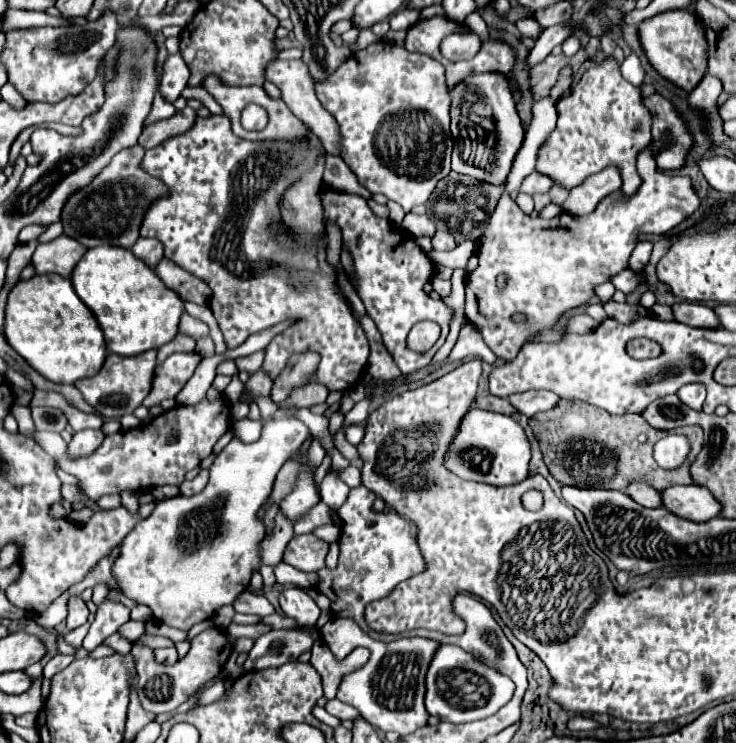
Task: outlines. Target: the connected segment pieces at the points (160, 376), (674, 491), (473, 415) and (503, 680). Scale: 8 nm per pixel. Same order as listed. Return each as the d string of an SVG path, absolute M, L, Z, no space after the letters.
M175 352L163 364L155 368L153 388L149 396L143 400L145 408L161 404L167 398L175 398L185 382L193 376L193 370L199 364L199 356L191 352Z
M671 486L661 492L663 506L685 520L691 522L707 522L715 516L719 516L719 502L707 492L707 488L701 486Z
M471 406L463 416L457 434L445 452L445 468L463 480L485 482L491 486L509 486L529 476L531 450L523 428L507 414L487 412Z
M443 644L433 656L433 662L427 672L425 706L431 716L439 716L441 720L447 720L451 724L483 720L511 700L513 688L515 684L495 668L489 668L487 664L475 660L459 646Z

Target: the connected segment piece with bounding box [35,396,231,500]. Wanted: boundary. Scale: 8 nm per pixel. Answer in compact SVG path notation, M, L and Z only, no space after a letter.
M219 396L217 400L203 398L195 406L175 406L163 416L153 418L147 426L137 426L131 430L121 430L117 434L105 436L103 444L91 454L71 459L67 454L67 443L59 433L37 432L35 440L41 448L54 457L65 472L79 478L79 488L97 500L103 494L121 494L125 490L141 492L153 486L183 482L185 474L193 470L205 456L211 454L215 442L231 428L231 412L227 400Z

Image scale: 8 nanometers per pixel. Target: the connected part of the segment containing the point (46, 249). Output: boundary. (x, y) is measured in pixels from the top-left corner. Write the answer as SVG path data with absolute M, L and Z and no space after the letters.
M63 234L47 244L39 244L31 262L39 274L55 272L63 278L69 278L75 264L81 260L81 256L85 252L87 252L87 248L83 248L83 244L79 244L75 238L69 238Z

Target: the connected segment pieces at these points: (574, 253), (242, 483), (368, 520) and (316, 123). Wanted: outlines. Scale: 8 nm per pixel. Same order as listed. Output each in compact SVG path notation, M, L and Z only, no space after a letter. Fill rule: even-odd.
M541 98L533 106L533 122L525 132L523 146L507 177L491 222L481 236L477 252L479 266L465 282L465 316L481 330L485 344L503 360L513 360L529 334L551 330L563 312L587 304L593 298L593 288L597 284L603 284L611 274L625 270L641 234L665 234L701 208L701 198L695 194L691 178L659 172L653 160L655 150L649 146L637 154L637 172L643 182L635 194L627 196L623 192L613 192L587 216L571 216L569 212L561 212L551 220L533 220L525 216L509 194L518 189L523 176L529 176L535 170L537 152L543 146L543 140L555 130L555 120L555 102ZM499 274L507 276L503 288L497 286ZM515 312L527 314L527 322L511 322L511 314Z
M317 352L291 356L283 372L279 372L277 380L273 382L271 398L277 404L277 412L273 418L263 420L261 438L251 444L243 444L237 438L233 438L223 448L223 452L217 454L209 470L209 482L201 494L189 498L175 496L157 502L155 510L139 524L135 524L135 528L123 538L119 546L119 556L113 564L113 576L123 594L133 598L137 604L149 606L159 622L179 630L189 630L193 624L211 618L221 606L233 604L235 598L243 590L247 590L253 570L259 568L259 540L265 532L263 522L259 522L255 514L269 496L275 474L279 472L287 456L291 456L291 452L297 450L310 434L309 428L301 420L297 420L297 408L293 408L293 404L285 404L285 400L293 394L293 390L313 382L317 366Z
M357 486L349 492L347 502L339 508L341 536L339 536L339 564L337 568L321 568L319 592L331 600L331 610L335 616L347 616L359 624L365 632L367 624L363 620L365 606L373 600L387 596L399 582L411 578L425 568L419 546L411 536L411 526L405 518L395 512L373 512L373 498L365 486Z
M279 60L279 62L267 64L265 80L271 80L273 84L277 84L281 88L285 104L321 140L325 154L339 156L339 126L335 124L335 118L319 104L319 98L315 96L315 86L311 84L313 80L311 80L309 70L303 64L303 60Z

